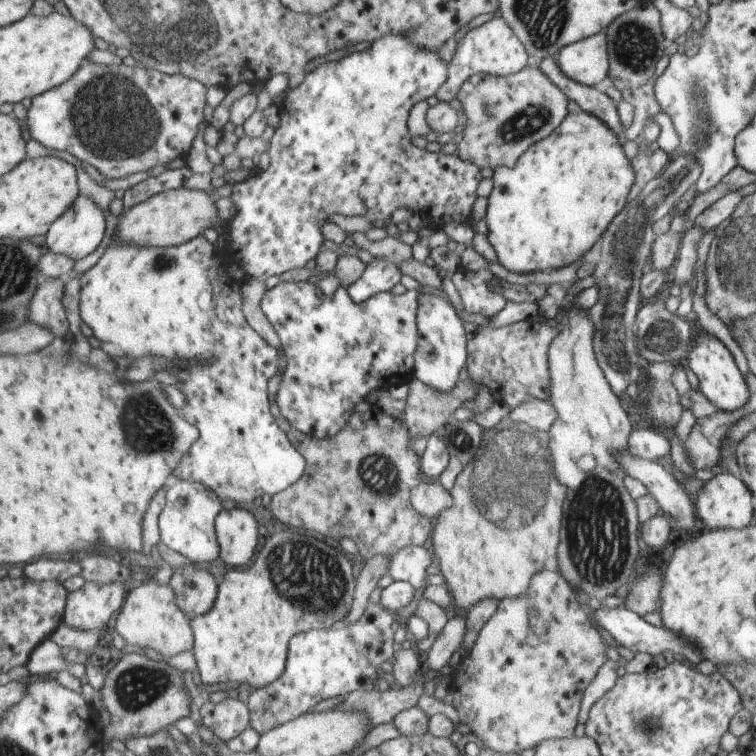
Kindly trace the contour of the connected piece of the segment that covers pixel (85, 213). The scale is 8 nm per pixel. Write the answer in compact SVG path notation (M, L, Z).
M80 195L75 205L52 226L51 232L47 234L47 246L50 252L68 255L76 260L86 258L91 252L96 252L108 232L108 217L106 211L96 199L91 196Z

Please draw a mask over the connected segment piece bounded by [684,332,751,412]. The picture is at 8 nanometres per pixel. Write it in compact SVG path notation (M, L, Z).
M698 334L697 339L694 338L690 354L684 363L686 367L697 376L699 381L699 390L708 399L712 405L717 407L720 412L732 412L747 405L750 400L750 388L746 388L744 376L740 374L730 350L714 336L710 334Z

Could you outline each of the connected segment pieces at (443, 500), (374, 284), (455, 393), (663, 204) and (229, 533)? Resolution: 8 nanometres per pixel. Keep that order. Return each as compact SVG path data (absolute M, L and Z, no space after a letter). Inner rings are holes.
M438 480L423 482L411 492L411 503L423 517L439 517L445 509L454 505L454 496Z
M372 258L362 276L346 288L352 300L363 303L378 293L390 291L400 282L400 269L386 259Z
M412 379L409 383L409 395L406 399L405 412L406 419L405 425L408 426L408 430L411 430L412 438L420 438L424 436L431 436L432 434L438 434L447 425L453 413L461 408L461 405L466 400L472 400L478 392L479 384L472 382L472 380L464 380L460 382L460 386L456 386L454 390L450 392L442 392L436 390L433 386L428 386L420 379Z
M678 152L664 171L642 188L636 200L620 212L600 242L600 260L592 274L596 279L598 302L586 310L595 326L594 350L611 389L620 398L626 388L642 379L643 363L637 352L635 319L642 306L641 277L655 240L653 225L667 214L673 214L678 203L691 197L696 180L701 174L701 163L692 154Z
M236 506L224 509L217 521L217 539L221 546L220 558L226 566L244 566L256 552L258 546L258 522L248 512Z

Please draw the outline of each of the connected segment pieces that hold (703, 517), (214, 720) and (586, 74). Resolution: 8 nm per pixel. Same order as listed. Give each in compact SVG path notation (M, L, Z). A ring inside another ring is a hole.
M728 471L713 476L711 480L703 484L698 492L698 496L693 499L697 519L708 524L711 529L742 530L752 522L752 516L755 516L751 490L748 490L740 478L732 476Z
M227 697L220 703L203 702L200 714L202 726L212 730L215 736L226 743L250 726L248 705L236 698Z
M605 32L564 46L554 56L556 66L564 76L581 84L595 87L608 74L610 47Z

